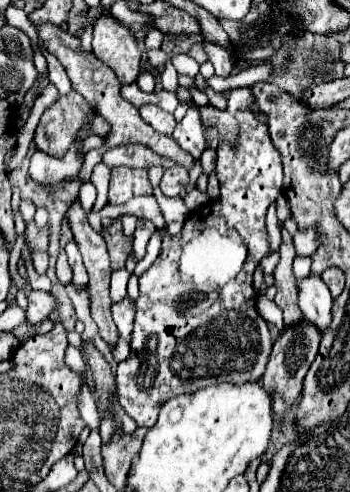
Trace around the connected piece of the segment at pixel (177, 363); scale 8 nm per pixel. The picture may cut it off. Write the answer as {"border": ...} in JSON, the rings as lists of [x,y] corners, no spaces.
{"border":[[[233,89],[229,93],[229,113],[237,117],[239,123],[239,147],[231,147],[231,145],[219,145],[217,149],[217,167],[215,171],[221,171],[223,175],[219,177],[221,183],[221,197],[217,201],[211,201],[209,205],[193,211],[189,215],[189,219],[185,221],[181,233],[177,237],[167,237],[167,231],[163,233],[163,241],[161,241],[161,253],[155,259],[155,263],[139,277],[139,301],[137,301],[137,311],[135,311],[135,323],[133,323],[133,333],[131,333],[131,355],[121,361],[117,365],[117,391],[119,391],[119,403],[123,407],[123,411],[135,419],[135,423],[139,427],[153,427],[157,421],[157,413],[161,409],[161,405],[171,399],[177,397],[181,393],[195,393],[207,385],[221,385],[221,383],[231,383],[231,385],[243,385],[245,381],[257,381],[263,375],[263,369],[267,365],[267,357],[271,353],[271,333],[267,323],[261,319],[261,315],[255,311],[255,301],[257,301],[257,293],[253,289],[253,271],[257,269],[259,261],[269,255],[269,243],[267,243],[267,231],[265,231],[265,213],[267,207],[275,201],[275,197],[281,193],[281,185],[283,185],[283,165],[281,165],[281,157],[279,151],[273,147],[273,141],[269,137],[269,129],[265,123],[261,123],[259,119],[255,119],[255,115],[249,111],[249,105],[253,103],[253,93],[249,89]]]}

